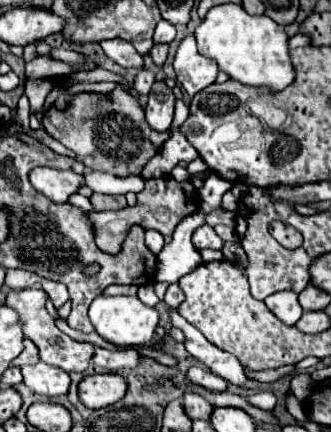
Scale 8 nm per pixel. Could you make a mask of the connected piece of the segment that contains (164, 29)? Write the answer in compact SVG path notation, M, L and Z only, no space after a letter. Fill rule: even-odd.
M160 20L158 26L156 26L156 32L154 32L154 42L162 42L162 44L170 44L172 40L176 38L176 28L166 22L166 20Z

